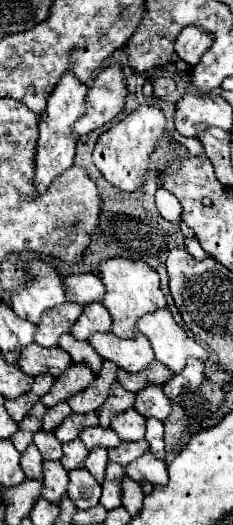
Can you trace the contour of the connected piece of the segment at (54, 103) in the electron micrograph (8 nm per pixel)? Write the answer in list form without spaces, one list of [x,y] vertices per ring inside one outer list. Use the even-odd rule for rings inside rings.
[[[65,73],[61,81],[57,83],[55,91],[49,95],[47,109],[43,113],[41,125],[39,125],[39,141],[37,141],[37,157],[35,157],[35,185],[39,191],[45,191],[51,181],[61,175],[65,169],[69,169],[75,161],[75,151],[77,151],[77,137],[71,131],[73,123],[81,119],[85,111],[85,97],[87,97],[89,87],[83,85],[73,73]]]

